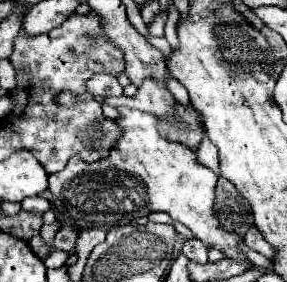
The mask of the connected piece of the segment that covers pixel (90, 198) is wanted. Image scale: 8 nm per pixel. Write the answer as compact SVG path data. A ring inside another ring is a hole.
M117 107L117 111L121 117L115 123L121 135L115 147L107 157L93 163L71 157L63 171L49 175L49 191L53 197L59 199L75 219L87 223L115 225L121 219L143 219L153 211L165 211L187 225L205 245L221 249L225 257L235 261L247 261L237 249L239 237L219 229L219 221L215 219L213 189L217 175L199 165L187 145L161 137L155 115L129 107Z

